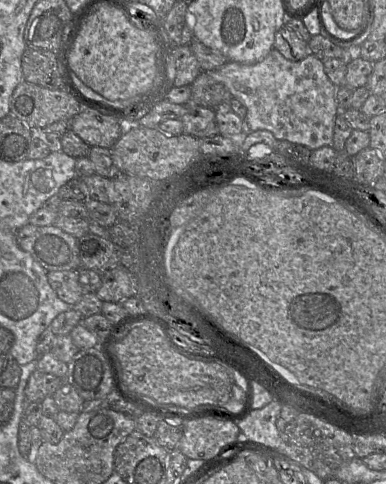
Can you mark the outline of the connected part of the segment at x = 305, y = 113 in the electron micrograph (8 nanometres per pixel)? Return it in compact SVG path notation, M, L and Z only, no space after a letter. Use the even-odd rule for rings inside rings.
M273 48L261 61L243 64L228 61L207 72L224 85L229 96L239 99L246 107L246 129L267 130L277 140L301 144L311 150L332 146L334 123L340 114L336 88L324 71L324 63L309 53L299 61L285 58Z

